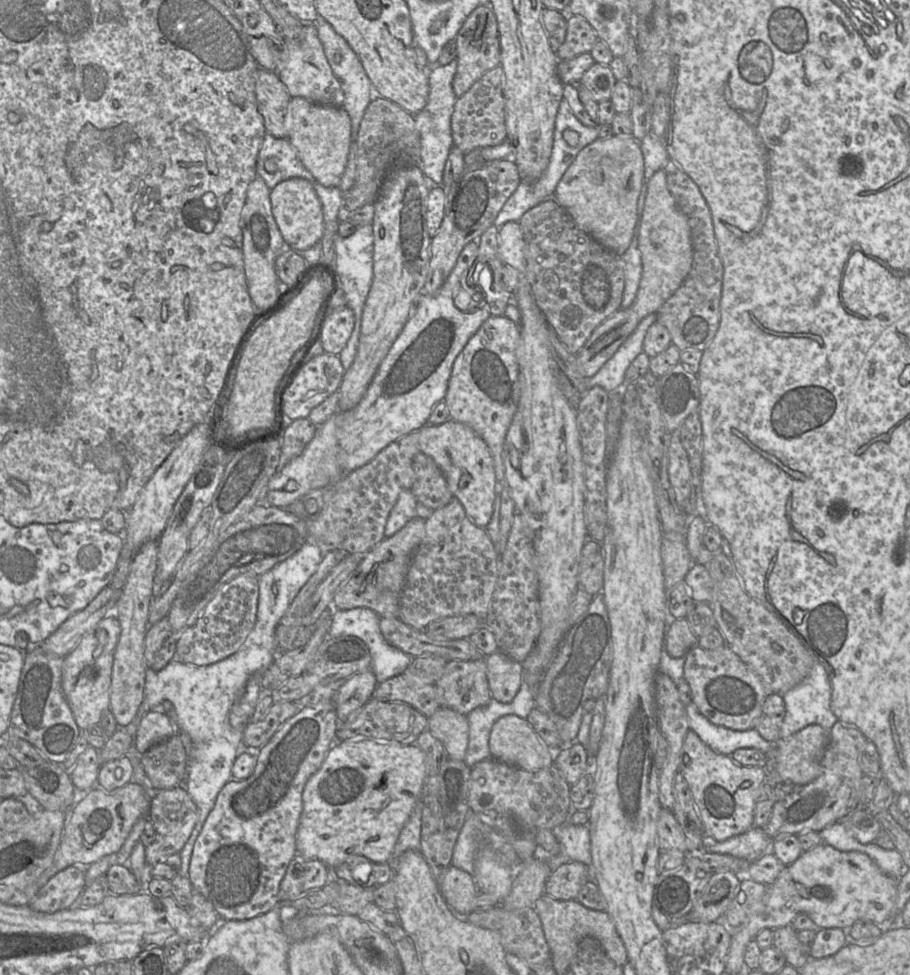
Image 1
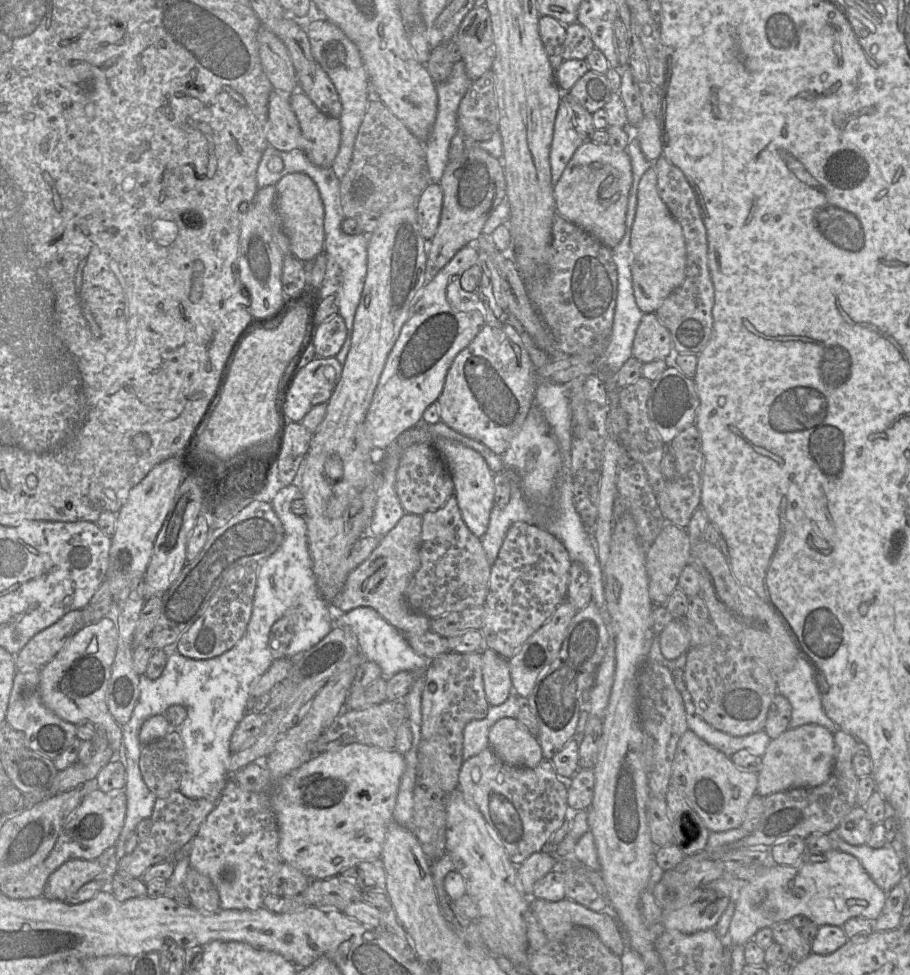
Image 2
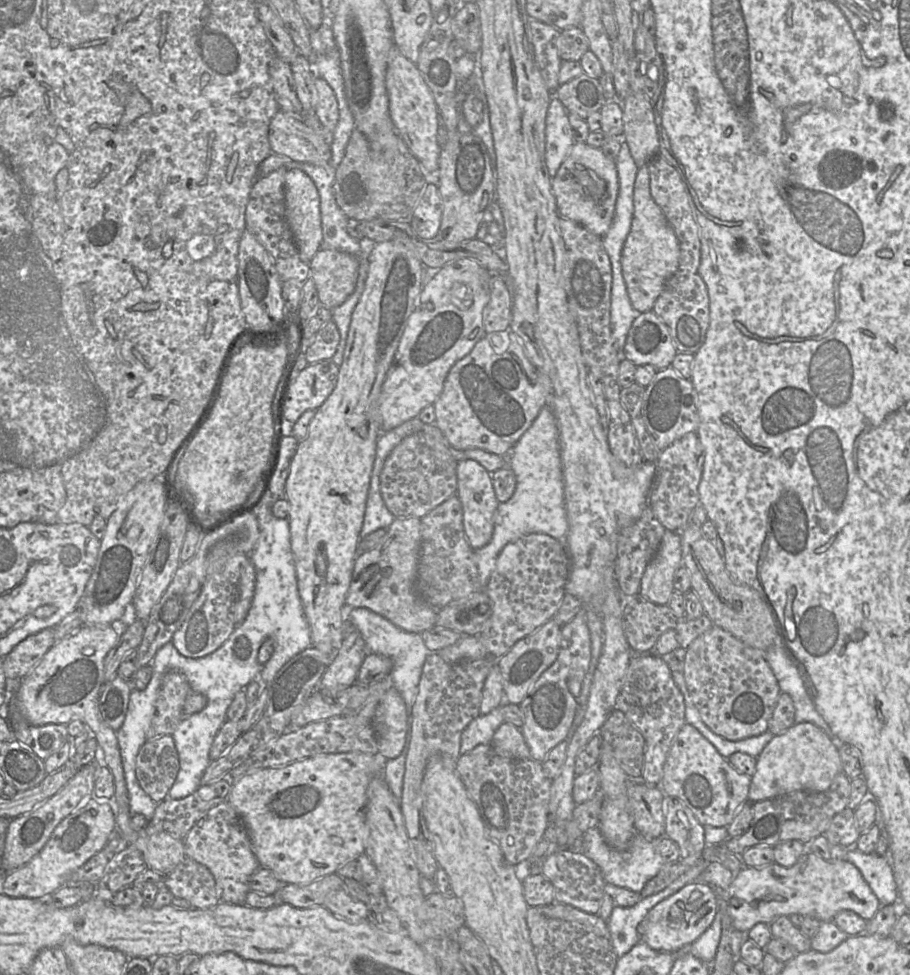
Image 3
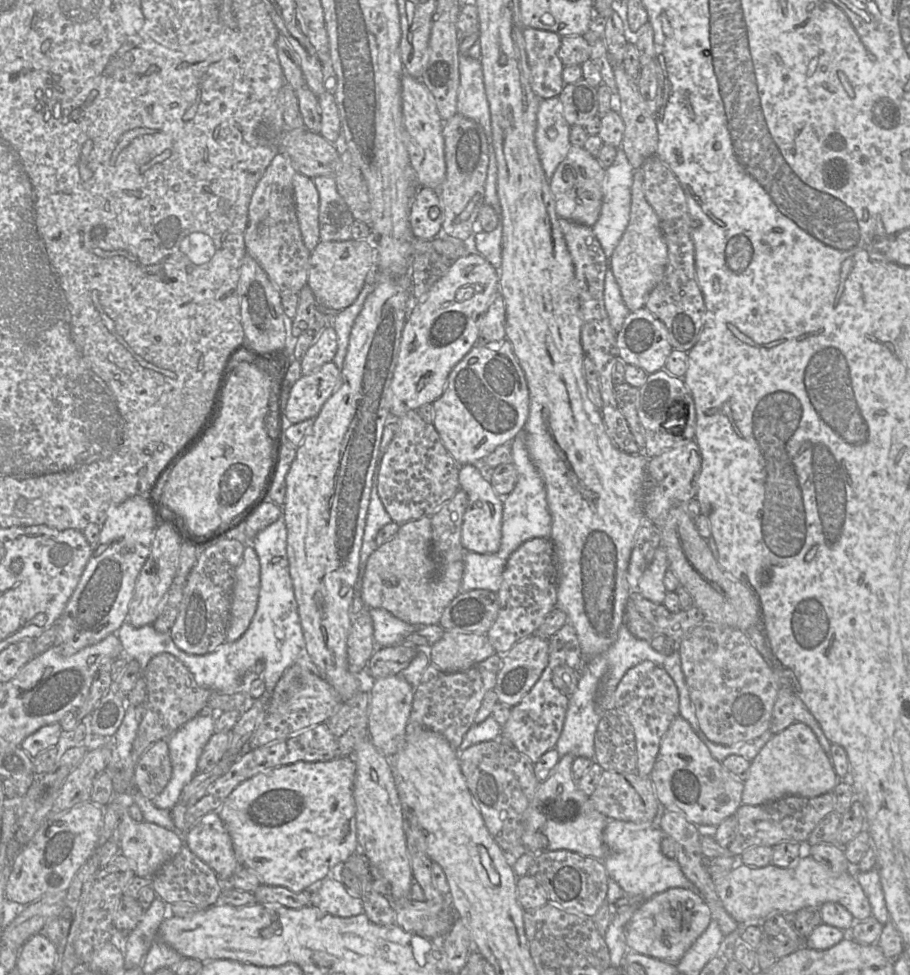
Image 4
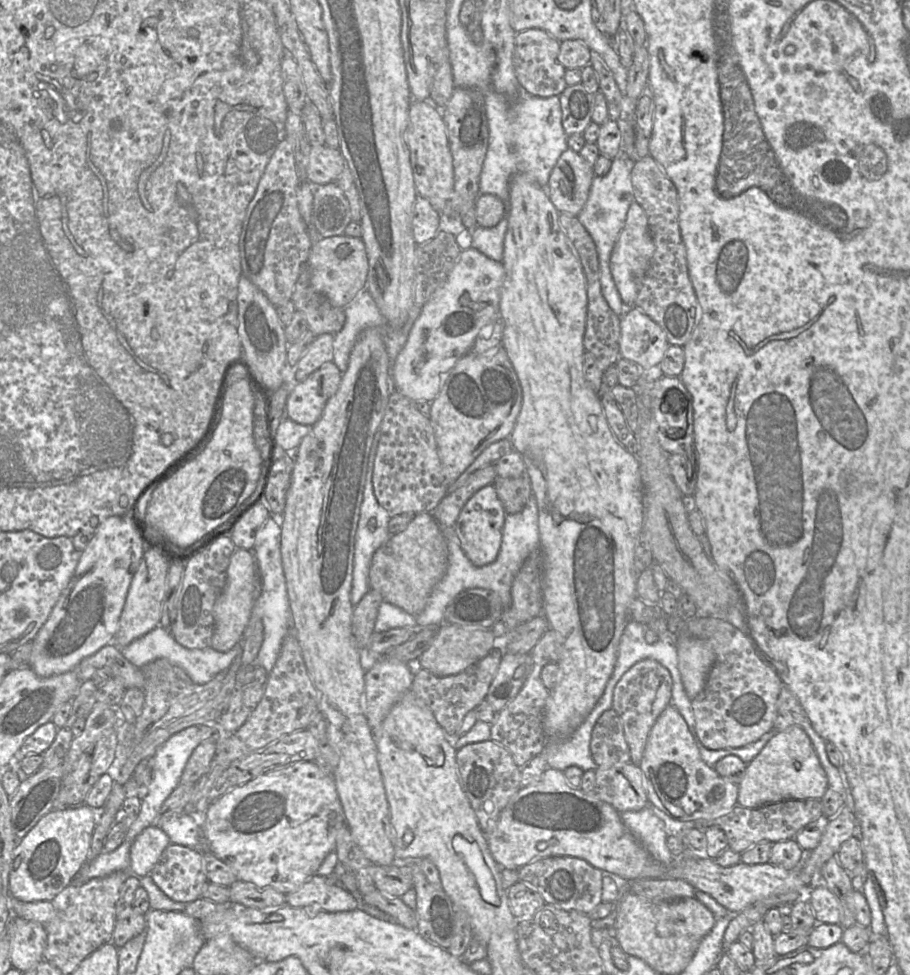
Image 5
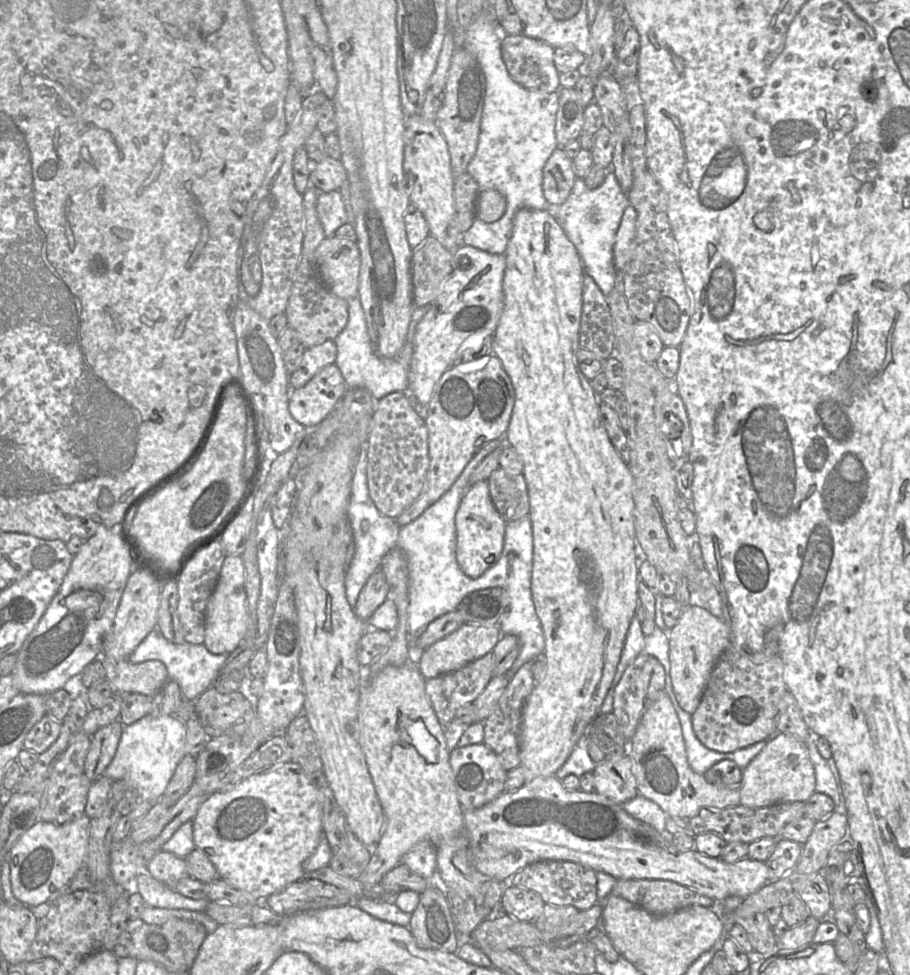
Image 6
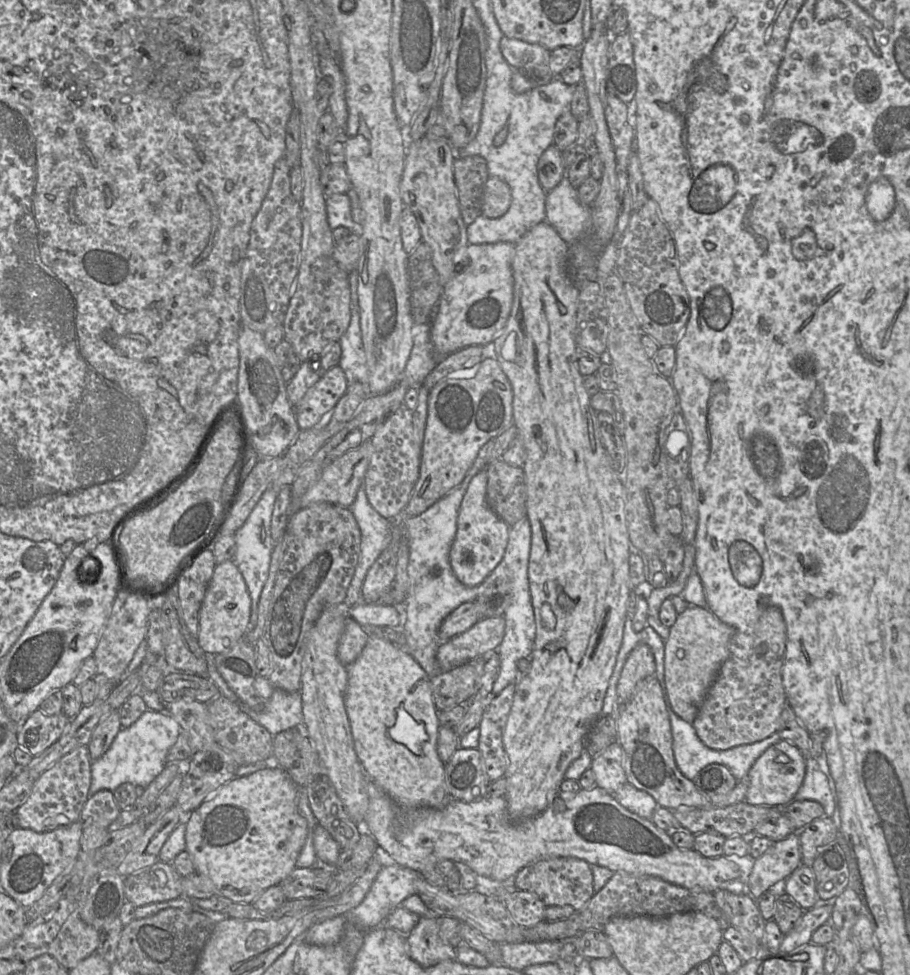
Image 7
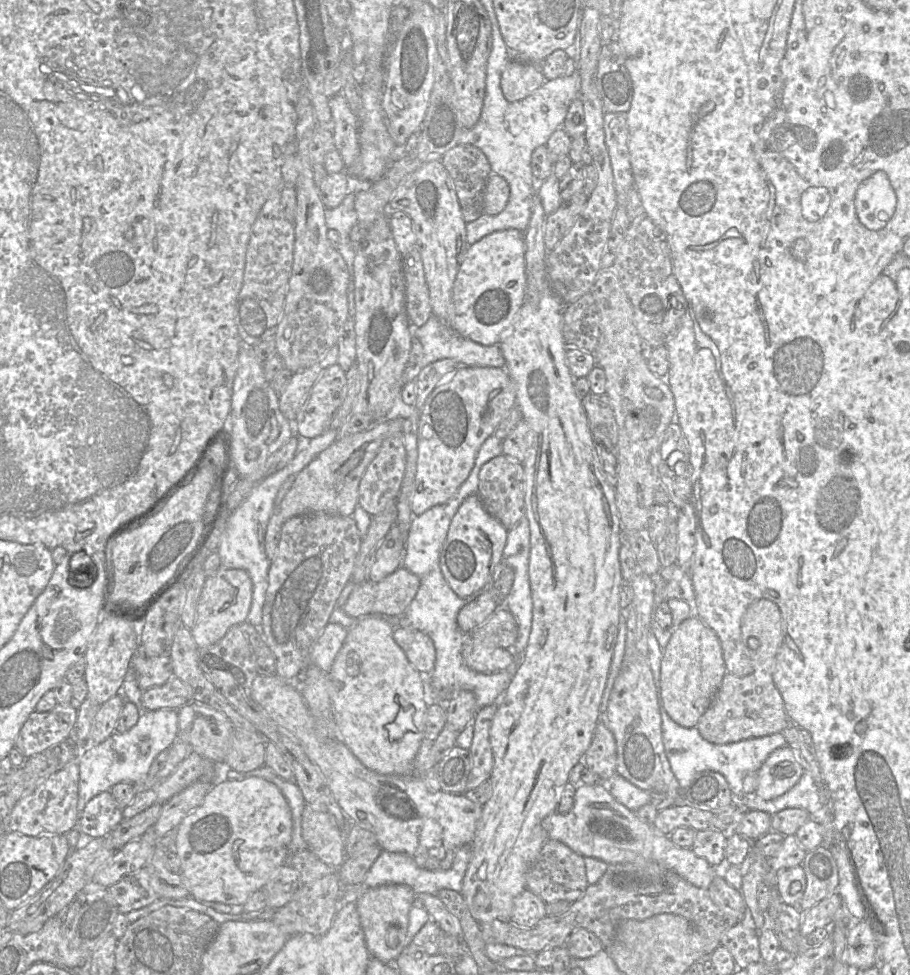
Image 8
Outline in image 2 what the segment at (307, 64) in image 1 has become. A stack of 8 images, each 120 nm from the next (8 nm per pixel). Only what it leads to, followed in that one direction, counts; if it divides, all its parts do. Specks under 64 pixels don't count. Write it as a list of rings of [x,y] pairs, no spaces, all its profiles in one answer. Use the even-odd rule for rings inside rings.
[[[317,63],[313,84],[305,94],[322,113],[334,118],[340,117],[342,109],[340,98],[332,81]]]

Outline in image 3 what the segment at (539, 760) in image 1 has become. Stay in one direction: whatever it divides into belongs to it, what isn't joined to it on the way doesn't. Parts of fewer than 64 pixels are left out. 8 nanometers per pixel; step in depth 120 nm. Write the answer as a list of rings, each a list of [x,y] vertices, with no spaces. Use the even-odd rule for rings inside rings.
[[[504,722],[495,731],[492,742],[495,752],[510,759],[530,759],[530,750],[520,728]]]

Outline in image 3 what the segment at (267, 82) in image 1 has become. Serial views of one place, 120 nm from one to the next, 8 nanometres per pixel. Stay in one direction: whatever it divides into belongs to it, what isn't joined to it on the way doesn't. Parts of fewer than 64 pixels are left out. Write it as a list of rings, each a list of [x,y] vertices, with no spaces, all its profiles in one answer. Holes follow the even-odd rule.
[[[279,109],[270,122],[268,139],[272,153],[296,162],[320,166],[331,159],[330,134],[309,127],[303,114]]]

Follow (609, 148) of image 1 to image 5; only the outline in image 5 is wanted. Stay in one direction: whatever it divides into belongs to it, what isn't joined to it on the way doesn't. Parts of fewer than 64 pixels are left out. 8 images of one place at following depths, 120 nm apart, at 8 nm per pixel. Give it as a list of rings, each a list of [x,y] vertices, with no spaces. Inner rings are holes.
[[[567,148],[553,167],[545,187],[557,211],[577,216],[588,199],[594,176],[593,166],[578,152]]]

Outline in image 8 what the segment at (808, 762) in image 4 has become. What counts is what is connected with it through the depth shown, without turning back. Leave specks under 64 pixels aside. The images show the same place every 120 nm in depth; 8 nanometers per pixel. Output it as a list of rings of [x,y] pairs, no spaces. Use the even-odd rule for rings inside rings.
[[[787,746],[774,750],[762,764],[757,776],[755,793],[764,800],[771,800],[786,793],[803,774],[793,751]]]

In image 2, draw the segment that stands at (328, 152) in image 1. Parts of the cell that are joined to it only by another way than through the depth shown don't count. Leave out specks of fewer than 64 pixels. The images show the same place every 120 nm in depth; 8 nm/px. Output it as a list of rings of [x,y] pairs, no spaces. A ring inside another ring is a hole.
[[[301,90],[290,95],[290,104],[299,122],[304,153],[314,165],[330,168],[340,146],[339,118],[322,113]]]

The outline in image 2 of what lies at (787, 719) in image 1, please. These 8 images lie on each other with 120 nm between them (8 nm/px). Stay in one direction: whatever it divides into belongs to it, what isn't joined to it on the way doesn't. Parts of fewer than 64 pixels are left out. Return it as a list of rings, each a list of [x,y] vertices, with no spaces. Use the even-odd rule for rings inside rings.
[[[800,655],[790,671],[775,679],[777,693],[785,696],[792,706],[789,728],[817,724],[834,734],[838,727],[824,711],[814,667],[805,655]]]

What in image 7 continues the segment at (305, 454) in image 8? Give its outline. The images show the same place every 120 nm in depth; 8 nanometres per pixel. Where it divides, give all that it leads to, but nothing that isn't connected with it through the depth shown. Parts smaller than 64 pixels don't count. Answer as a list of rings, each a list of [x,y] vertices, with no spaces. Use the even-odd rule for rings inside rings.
[[[272,486],[266,489],[246,522],[234,534],[236,551],[233,561],[241,572],[251,597],[251,612],[248,630],[252,629],[257,623],[258,602],[269,574],[272,551],[275,546],[271,537],[271,519],[274,503],[280,489],[281,488],[273,488]]]

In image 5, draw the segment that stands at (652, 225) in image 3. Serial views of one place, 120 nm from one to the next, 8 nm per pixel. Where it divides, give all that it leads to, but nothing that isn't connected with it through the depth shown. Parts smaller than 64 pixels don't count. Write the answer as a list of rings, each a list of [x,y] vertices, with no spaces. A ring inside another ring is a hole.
[[[633,201],[610,257],[610,272],[626,307],[635,306],[641,281],[649,268],[654,251],[655,246],[650,235],[646,213],[636,201]]]

